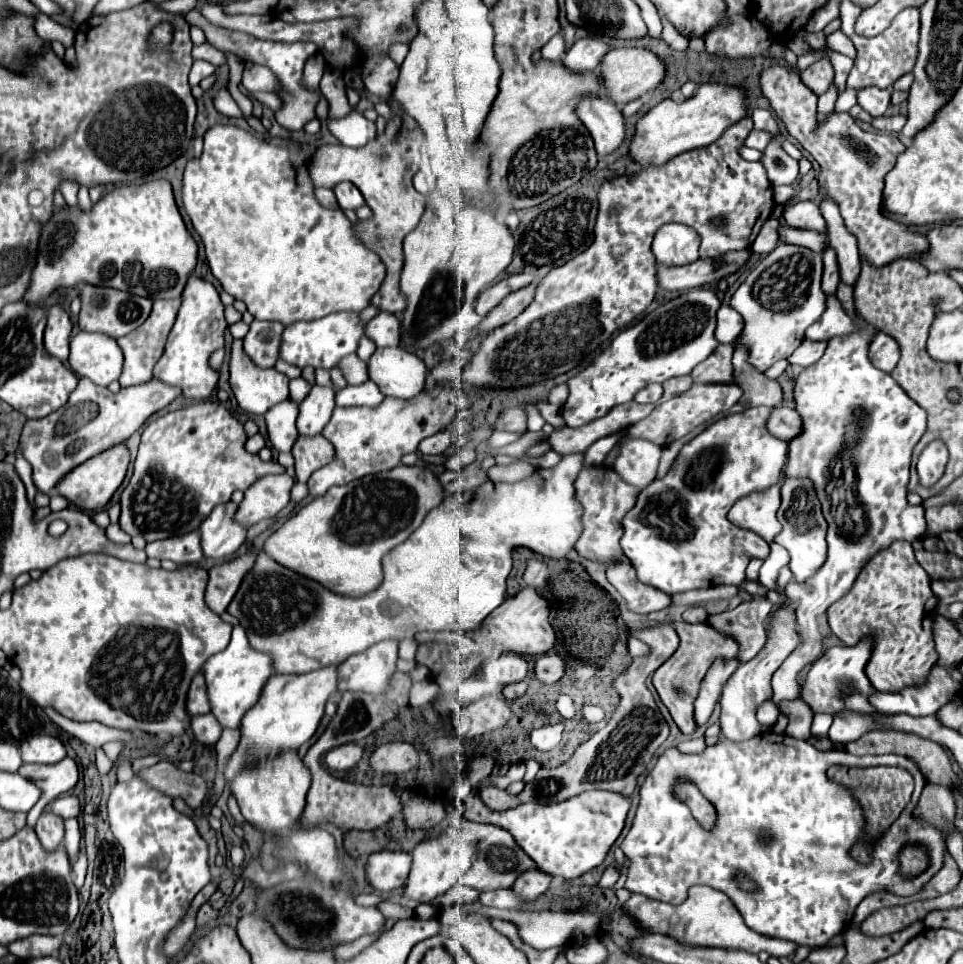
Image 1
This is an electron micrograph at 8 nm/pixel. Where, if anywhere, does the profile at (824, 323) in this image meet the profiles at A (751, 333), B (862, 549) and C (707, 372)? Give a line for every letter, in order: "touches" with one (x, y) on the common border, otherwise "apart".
A: touches (819, 318)
B: touches (844, 334)
C: apart

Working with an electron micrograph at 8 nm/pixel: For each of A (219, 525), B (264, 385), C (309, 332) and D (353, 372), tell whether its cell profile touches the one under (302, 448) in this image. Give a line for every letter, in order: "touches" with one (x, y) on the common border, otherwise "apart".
A: apart
B: apart
C: apart
D: apart

